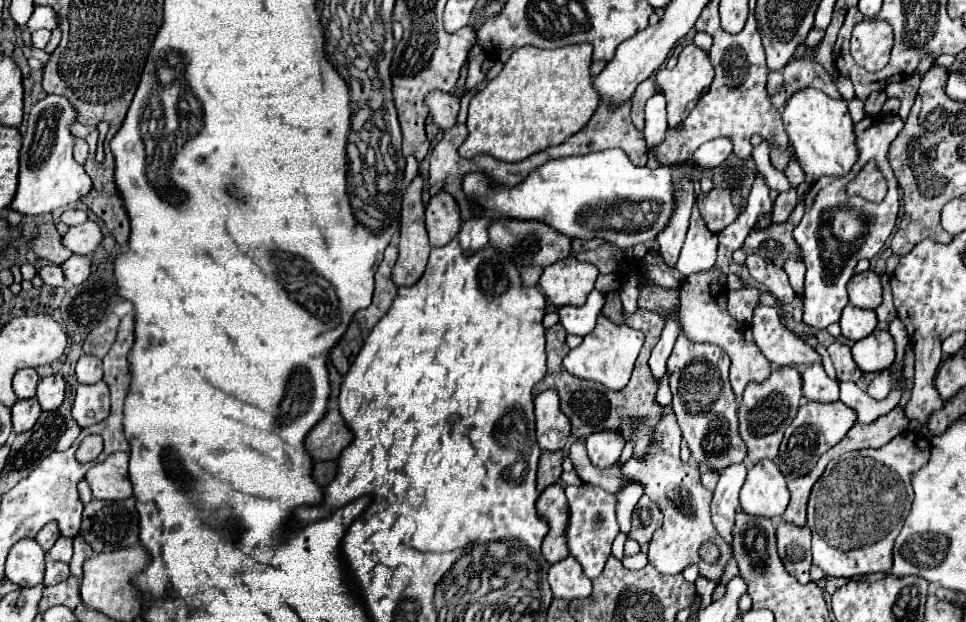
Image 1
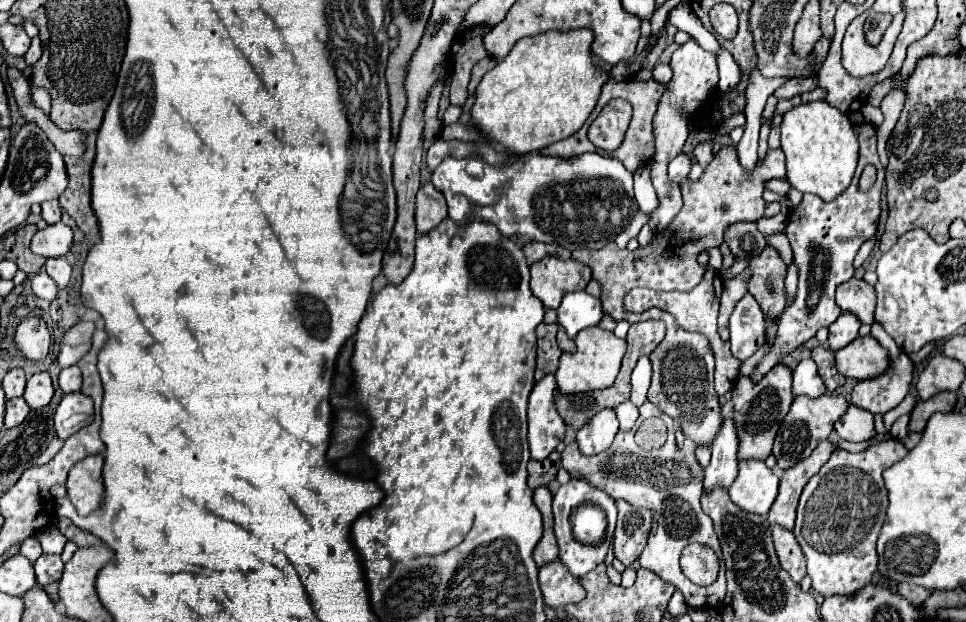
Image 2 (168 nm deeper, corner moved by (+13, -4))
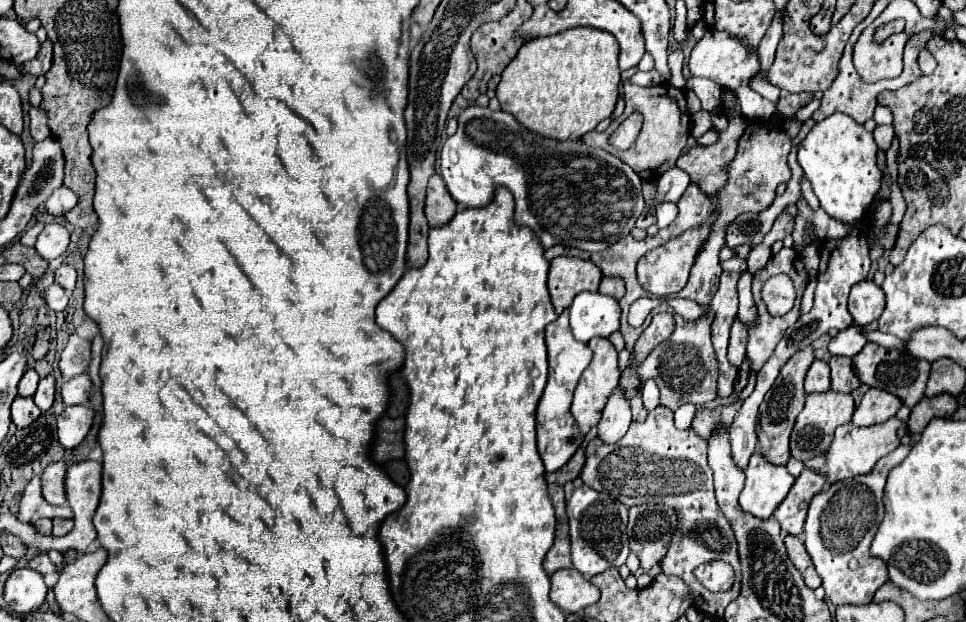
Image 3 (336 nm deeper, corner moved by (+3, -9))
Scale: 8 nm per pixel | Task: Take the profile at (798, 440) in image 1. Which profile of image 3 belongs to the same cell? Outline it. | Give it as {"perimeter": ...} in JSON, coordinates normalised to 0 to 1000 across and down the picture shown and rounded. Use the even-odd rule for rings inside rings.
{"perimeter":[[[858,625],[856,632],[835,635],[833,658],[827,664],[821,696],[819,696],[819,732],[827,741],[835,741],[846,732],[852,732],[854,722],[860,715],[860,703],[864,690],[873,680],[879,680],[883,670],[883,661],[885,661],[883,638],[877,632],[864,632],[862,625]]]}

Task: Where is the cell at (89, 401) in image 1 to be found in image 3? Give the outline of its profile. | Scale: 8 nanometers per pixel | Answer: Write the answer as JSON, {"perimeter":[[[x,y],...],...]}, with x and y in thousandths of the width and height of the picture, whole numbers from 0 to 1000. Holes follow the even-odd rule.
{"perimeter":[[[88,651],[67,654],[59,670],[59,706],[65,722],[78,722],[96,683],[96,661]]]}

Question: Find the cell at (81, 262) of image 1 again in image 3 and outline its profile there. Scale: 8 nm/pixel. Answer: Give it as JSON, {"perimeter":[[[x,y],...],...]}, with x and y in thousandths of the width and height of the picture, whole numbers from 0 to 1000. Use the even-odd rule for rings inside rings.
{"perimeter":[[[63,426],[63,429],[57,436],[57,455],[61,455],[61,458],[67,465],[69,474],[76,471],[76,465],[78,465],[78,449],[80,449],[78,429],[73,429],[73,426]]]}

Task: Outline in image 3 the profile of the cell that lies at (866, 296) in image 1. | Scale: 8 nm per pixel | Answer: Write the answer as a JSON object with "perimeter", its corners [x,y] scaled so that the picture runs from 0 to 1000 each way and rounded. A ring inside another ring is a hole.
{"perimeter":[[[891,452],[881,465],[879,503],[887,523],[898,523],[906,516],[916,497],[916,471],[904,452]]]}

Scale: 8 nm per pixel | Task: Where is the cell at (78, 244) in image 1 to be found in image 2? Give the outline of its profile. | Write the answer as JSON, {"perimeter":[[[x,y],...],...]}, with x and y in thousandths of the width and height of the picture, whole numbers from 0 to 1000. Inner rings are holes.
{"perimeter":[[[61,357],[49,363],[47,370],[40,370],[32,386],[32,402],[47,415],[61,415],[73,402],[73,392],[76,392],[76,370],[69,360]]]}

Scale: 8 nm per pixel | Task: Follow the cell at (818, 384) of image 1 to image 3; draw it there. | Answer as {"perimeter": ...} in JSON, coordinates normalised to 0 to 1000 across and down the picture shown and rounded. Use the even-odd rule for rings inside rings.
{"perimeter":[[[844,577],[833,606],[833,632],[852,632],[858,625],[858,587],[852,577]]]}

